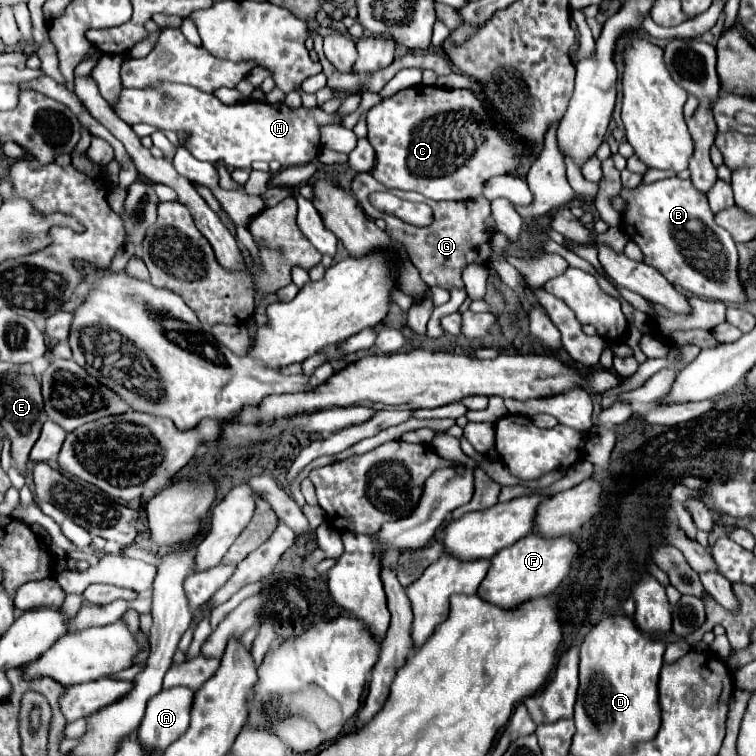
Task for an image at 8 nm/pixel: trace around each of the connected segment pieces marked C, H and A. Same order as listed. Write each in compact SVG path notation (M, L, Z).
M424 85L398 91L368 111L366 124L376 155L372 175L388 189L418 191L434 201L466 201L482 193L486 179L518 165L516 145L490 125L482 101L470 89Z
M166 81L162 85L150 85L150 89L124 89L114 111L128 125L148 123L162 131L182 133L186 137L186 149L198 161L222 161L230 169L250 169L254 161L278 161L282 167L312 163L320 151L320 127L342 123L346 117L330 115L320 107L290 109L286 103L272 105L252 99L226 105L212 93Z
M172 687L162 689L150 699L144 719L136 731L136 741L148 753L164 753L164 749L188 729L192 695L192 689Z

